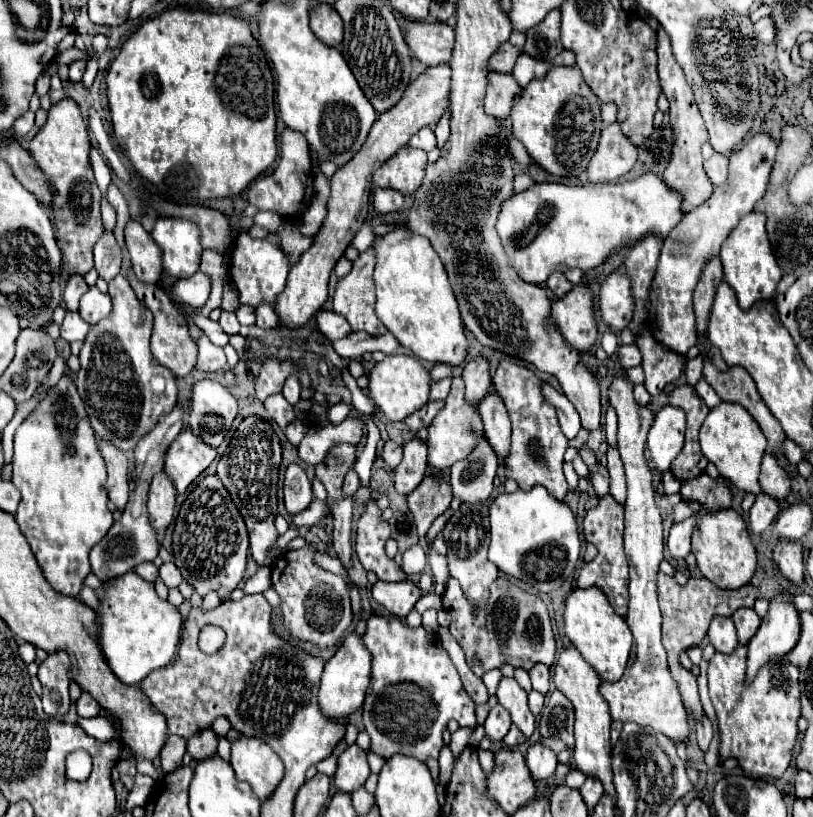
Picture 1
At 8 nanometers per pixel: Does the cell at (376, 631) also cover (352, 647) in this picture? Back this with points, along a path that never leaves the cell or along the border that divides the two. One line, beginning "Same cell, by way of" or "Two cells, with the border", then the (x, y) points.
Two cells, with the border (362, 637), (364, 647), (367, 647), (367, 650), (371, 653), (372, 656), (370, 684), (362, 708)

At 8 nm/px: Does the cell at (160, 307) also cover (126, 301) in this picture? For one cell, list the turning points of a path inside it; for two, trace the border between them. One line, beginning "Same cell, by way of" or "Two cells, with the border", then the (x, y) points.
Two cells, with the border (126, 274), (137, 298), (151, 311), (154, 318), (150, 339), (152, 355), (161, 366), (171, 371), (177, 378)

